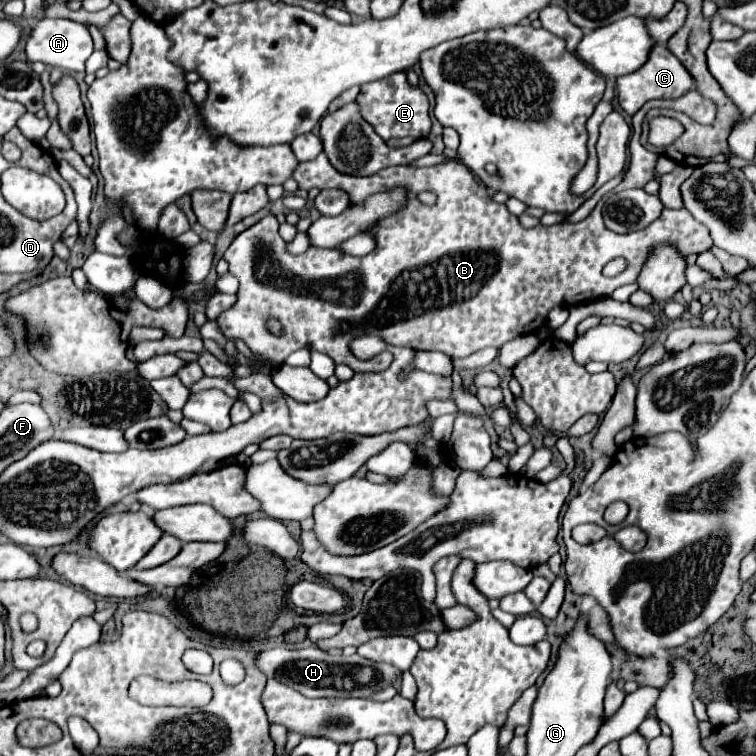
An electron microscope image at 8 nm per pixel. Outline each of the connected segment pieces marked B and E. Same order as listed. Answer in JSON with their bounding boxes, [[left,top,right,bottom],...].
[[216,157,712,371],[358,73,430,137]]

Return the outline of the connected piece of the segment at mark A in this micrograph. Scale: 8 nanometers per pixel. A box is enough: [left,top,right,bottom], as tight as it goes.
[26,17,92,71]

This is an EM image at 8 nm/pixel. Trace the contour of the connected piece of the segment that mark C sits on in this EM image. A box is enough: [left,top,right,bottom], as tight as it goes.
[618,45,696,115]

